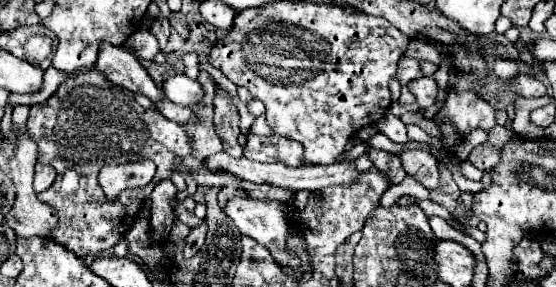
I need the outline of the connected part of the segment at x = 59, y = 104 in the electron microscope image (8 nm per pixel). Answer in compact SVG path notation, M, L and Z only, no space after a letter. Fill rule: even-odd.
M88 71L88 73L62 81L58 91L50 99L46 99L40 105L30 107L26 127L28 127L28 133L32 135L32 139L38 143L38 163L48 163L58 171L58 177L52 183L52 187L48 187L44 193L38 195L38 199L42 203L46 203L58 211L58 225L50 231L50 237L80 259L96 257L96 255L112 249L120 241L120 237L126 235L126 231L134 225L134 221L144 205L142 201L146 201L150 197L152 189L160 183L160 179L172 175L174 167L182 169L182 161L190 153L190 141L188 141L186 129L182 125L168 121L156 109L142 109L134 101L132 91L126 91L126 89L110 83L98 71ZM138 159L152 159L156 163L154 179L146 187L126 189L124 193L120 193L120 197L116 201L108 201L96 179L100 169L110 163L120 165L120 163L138 161Z

